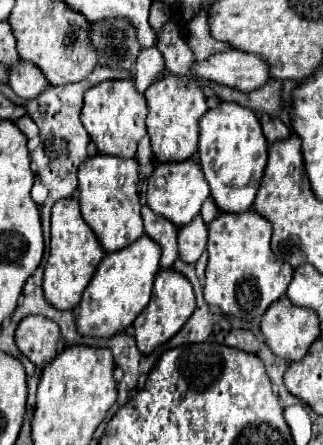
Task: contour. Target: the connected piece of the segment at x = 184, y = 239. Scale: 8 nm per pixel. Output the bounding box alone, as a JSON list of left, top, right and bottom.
[178,216,208,264]

